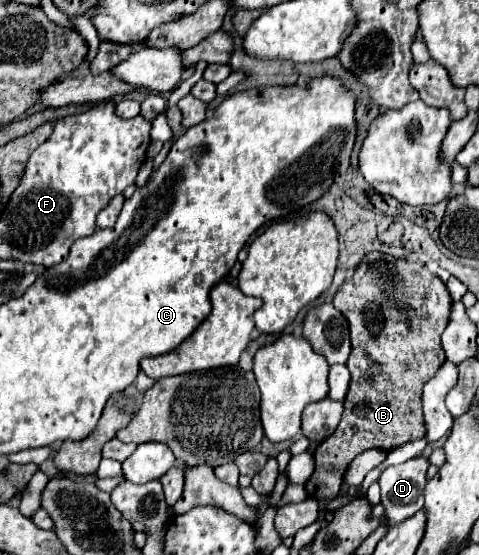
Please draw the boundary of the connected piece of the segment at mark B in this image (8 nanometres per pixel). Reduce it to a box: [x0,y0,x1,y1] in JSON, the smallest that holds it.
[304,252,452,500]

